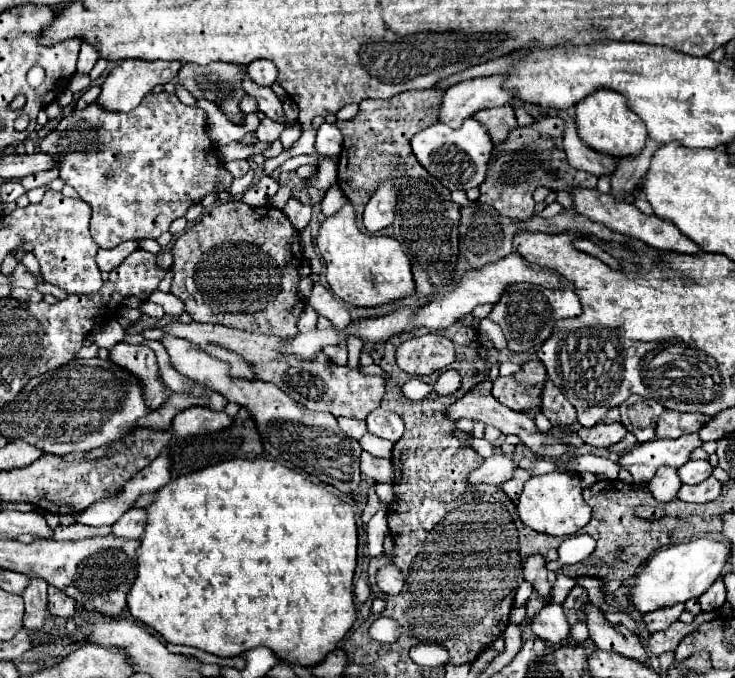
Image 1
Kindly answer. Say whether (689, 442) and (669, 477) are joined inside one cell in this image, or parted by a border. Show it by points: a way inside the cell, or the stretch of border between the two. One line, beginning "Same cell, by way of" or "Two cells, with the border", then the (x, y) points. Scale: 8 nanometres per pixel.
Two cells, with the border (647, 484), (655, 477), (657, 470), (662, 469), (663, 466), (672, 466), (673, 468), (678, 469)

